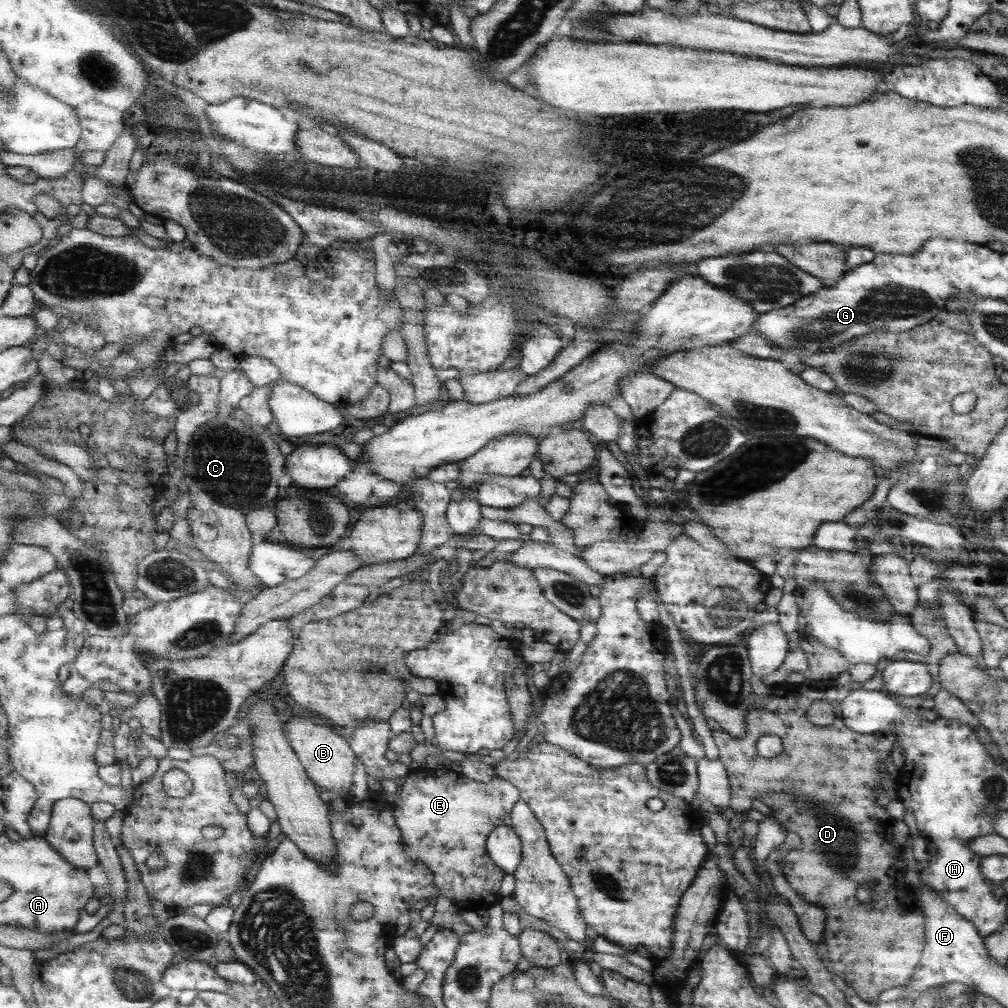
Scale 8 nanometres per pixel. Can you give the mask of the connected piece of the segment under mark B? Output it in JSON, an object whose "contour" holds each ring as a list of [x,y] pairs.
{"contour":[[[301,716],[291,717],[285,723],[285,730],[308,775],[321,790],[339,791],[341,795],[350,792],[358,756],[343,735],[339,736],[335,728],[331,730],[331,725],[319,726],[318,722],[315,726],[313,722],[309,722],[309,718]]]}

